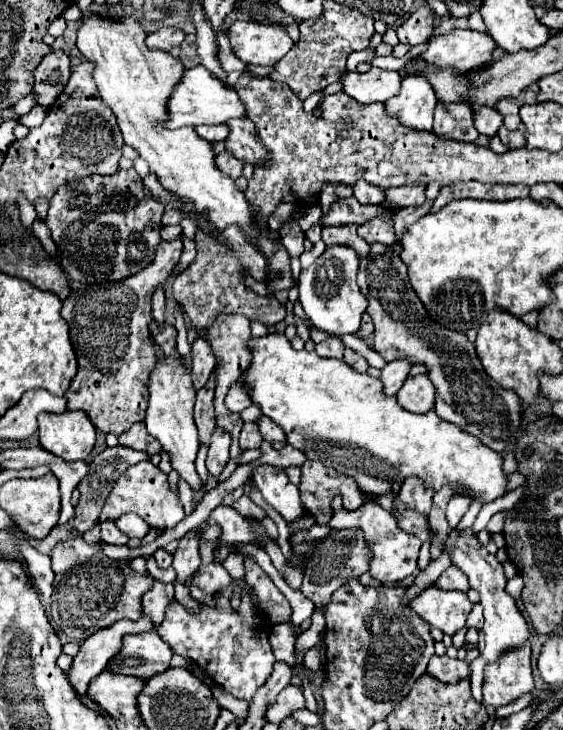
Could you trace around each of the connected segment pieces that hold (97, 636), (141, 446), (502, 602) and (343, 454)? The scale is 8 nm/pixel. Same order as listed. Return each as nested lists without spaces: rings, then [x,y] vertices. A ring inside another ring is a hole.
[[[142,616],[136,622],[118,620],[116,624],[94,632],[94,636],[80,644],[80,652],[74,656],[74,664],[68,674],[70,684],[84,696],[90,680],[98,676],[108,666],[108,662],[122,650],[124,636],[144,630],[156,630],[150,616]]]
[[[136,422],[128,432],[120,434],[120,444],[128,448],[136,448],[136,450],[146,450],[150,456],[160,452],[158,440],[146,432],[144,422]]]
[[[452,530],[444,550],[448,550],[452,554],[452,564],[458,566],[468,576],[470,588],[474,588],[480,594],[480,604],[484,608],[484,626],[482,626],[484,648],[480,650],[478,658],[474,658],[472,676],[470,676],[472,696],[474,696],[476,702],[482,702],[482,670],[484,670],[484,666],[490,664],[490,662],[496,662],[508,650],[524,646],[532,638],[532,634],[528,630],[526,618],[516,608],[514,598],[504,590],[506,588],[506,578],[504,578],[504,572],[502,572],[502,564],[496,560],[496,556],[488,554],[486,548],[478,544],[476,536],[472,536],[472,530],[466,530],[464,534],[456,534],[456,530]]]
[[[268,334],[268,336],[264,336],[264,338],[252,338],[252,340],[250,340],[250,348],[252,348],[254,358],[252,358],[252,364],[250,364],[248,372],[244,372],[244,382],[246,382],[246,386],[250,388],[252,402],[262,408],[262,414],[264,414],[264,416],[272,418],[278,426],[282,426],[282,430],[286,432],[288,444],[292,444],[294,448],[302,450],[310,460],[320,460],[324,466],[334,468],[334,470],[342,472],[344,476],[354,478],[354,482],[358,484],[360,492],[364,492],[364,494],[388,494],[388,492],[398,494],[400,488],[402,488],[402,484],[404,484],[404,480],[406,480],[408,476],[418,476],[418,478],[426,484],[426,488],[432,488],[432,490],[440,490],[440,488],[446,486],[446,484],[462,486],[462,488],[464,488],[464,494],[458,494],[458,496],[464,496],[464,498],[468,498],[470,502],[480,500],[482,504],[488,504],[488,502],[492,502],[492,500],[496,500],[496,498],[500,498],[500,496],[504,496],[504,494],[508,492],[508,488],[506,488],[506,486],[508,486],[508,474],[506,474],[504,468],[502,468],[502,456],[500,456],[498,452],[486,448],[476,436],[464,432],[464,430],[458,428],[456,424],[450,424],[450,422],[442,420],[434,410],[430,410],[430,412],[426,412],[426,414],[406,412],[404,408],[400,408],[400,404],[396,402],[394,396],[386,396],[386,394],[382,392],[382,382],[380,382],[378,378],[372,378],[372,376],[368,376],[368,374],[354,372],[354,370],[352,370],[348,364],[344,364],[342,360],[326,360],[326,358],[318,356],[316,352],[294,350],[292,344],[286,340],[284,334]]]

